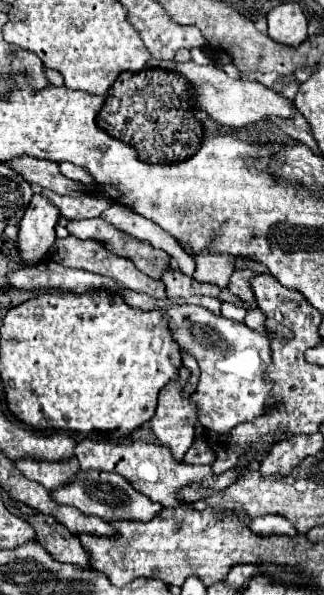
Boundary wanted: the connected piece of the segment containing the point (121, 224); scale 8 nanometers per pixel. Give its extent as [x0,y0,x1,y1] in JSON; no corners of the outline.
[101,203,195,275]

